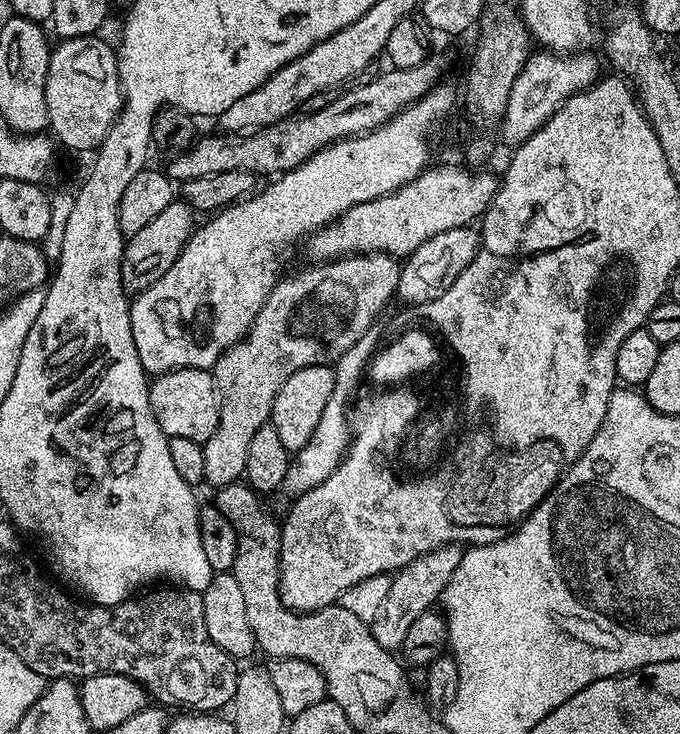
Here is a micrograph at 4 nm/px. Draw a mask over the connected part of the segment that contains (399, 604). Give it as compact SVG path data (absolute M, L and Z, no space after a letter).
M459 543L441 544L433 547L433 552L421 551L405 568L400 569L388 581L386 598L382 606L378 606L378 614L370 622L370 627L378 646L389 650L403 649L406 633L418 618L418 614L429 611L432 604L441 599L446 585L458 570L458 562L464 557L465 549L459 548Z

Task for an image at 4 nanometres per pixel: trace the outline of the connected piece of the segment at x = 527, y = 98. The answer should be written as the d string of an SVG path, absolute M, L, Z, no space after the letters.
M588 50L571 54L536 51L529 55L510 90L510 102L506 106L502 136L503 139L505 136L512 146L521 144L526 138L533 136L570 97L596 83L601 75L599 62L588 53Z

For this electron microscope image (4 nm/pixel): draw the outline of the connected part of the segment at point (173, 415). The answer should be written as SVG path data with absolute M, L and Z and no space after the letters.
M179 368L173 372L159 373L148 389L150 406L158 426L170 438L194 438L204 444L214 434L220 417L216 381L207 368Z

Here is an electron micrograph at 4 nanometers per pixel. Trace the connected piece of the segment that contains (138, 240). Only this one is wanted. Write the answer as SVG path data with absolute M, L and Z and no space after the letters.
M176 198L170 206L166 206L166 210L162 210L162 214L157 214L147 226L142 226L138 234L127 237L120 267L125 292L135 294L154 286L154 282L158 282L158 278L162 278L162 274L166 274L166 270L174 266L178 254L182 254L188 244L196 219L198 220L198 216L193 208Z

